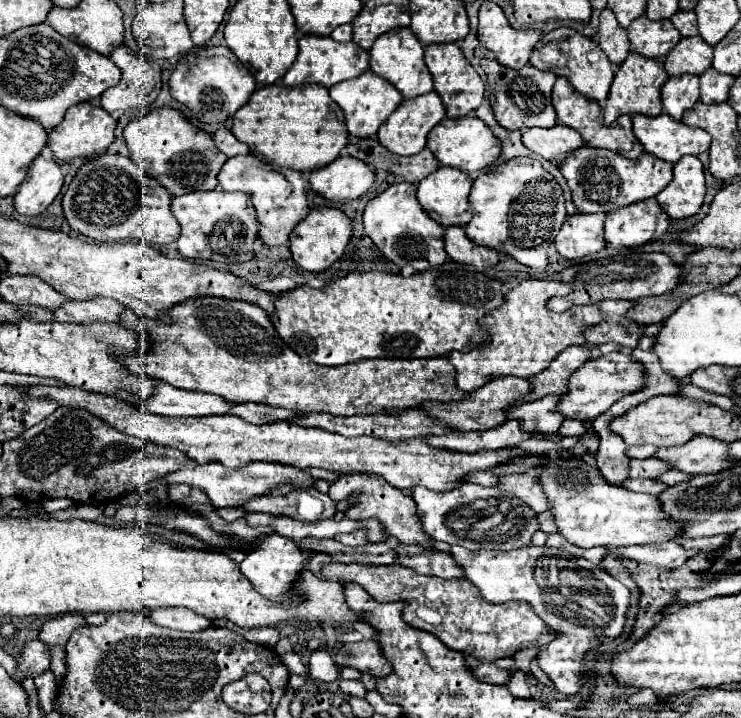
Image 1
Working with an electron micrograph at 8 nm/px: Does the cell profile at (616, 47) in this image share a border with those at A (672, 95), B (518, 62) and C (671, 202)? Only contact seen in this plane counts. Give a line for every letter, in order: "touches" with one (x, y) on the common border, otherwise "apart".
A: apart
B: apart
C: apart

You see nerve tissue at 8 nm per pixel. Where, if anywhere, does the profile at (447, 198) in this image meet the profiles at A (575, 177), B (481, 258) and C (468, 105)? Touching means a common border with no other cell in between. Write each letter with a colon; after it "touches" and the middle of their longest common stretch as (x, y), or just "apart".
A: apart
B: touches (455, 225)
C: apart

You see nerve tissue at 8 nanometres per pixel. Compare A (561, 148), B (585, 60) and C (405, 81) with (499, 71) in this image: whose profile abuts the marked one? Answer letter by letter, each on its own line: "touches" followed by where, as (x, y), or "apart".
A: touches (539, 127)
B: touches (551, 72)
C: apart

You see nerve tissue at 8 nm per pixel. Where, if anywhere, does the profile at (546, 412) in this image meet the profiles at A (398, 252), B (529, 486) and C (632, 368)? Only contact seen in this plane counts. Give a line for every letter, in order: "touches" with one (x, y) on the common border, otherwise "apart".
A: apart
B: apart
C: touches (559, 409)

